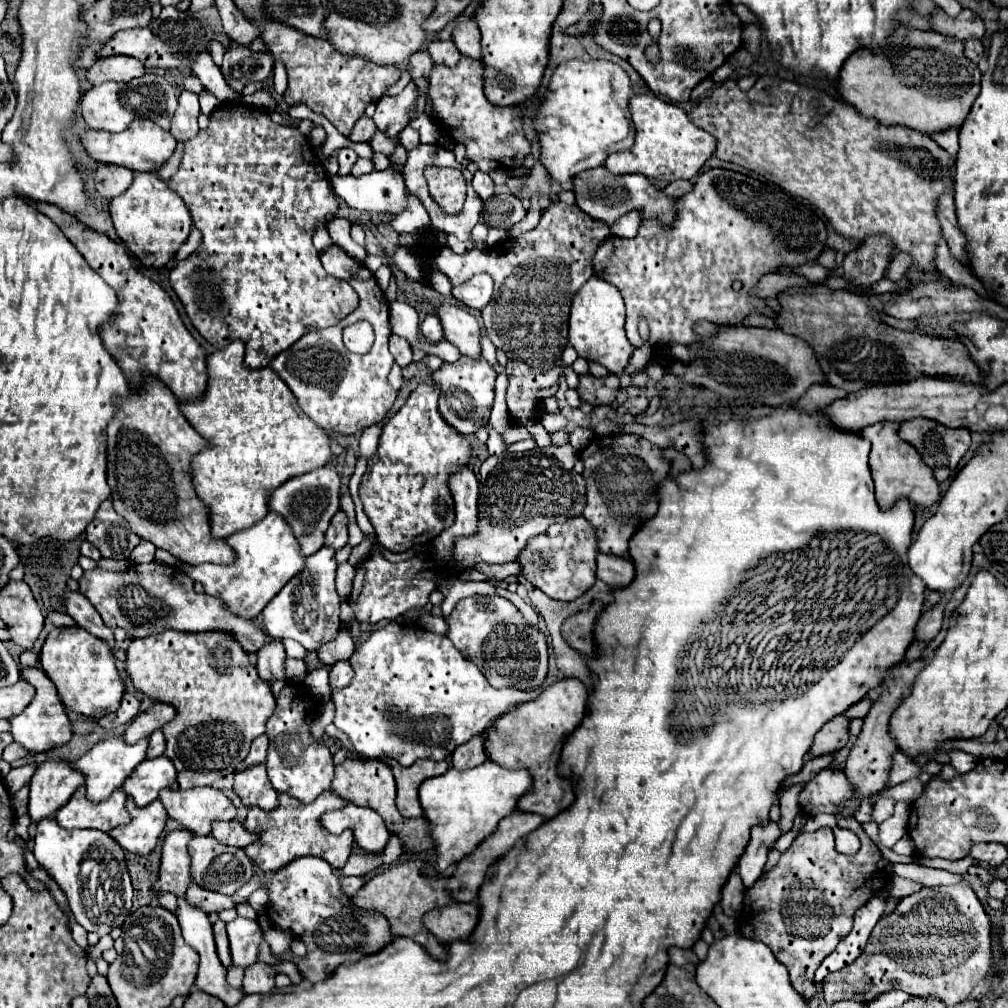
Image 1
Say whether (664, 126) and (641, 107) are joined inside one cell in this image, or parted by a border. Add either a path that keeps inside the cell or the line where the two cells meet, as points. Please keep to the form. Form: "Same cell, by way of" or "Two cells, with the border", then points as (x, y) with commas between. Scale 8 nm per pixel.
Same cell, by way of (650, 120), (639, 112)

